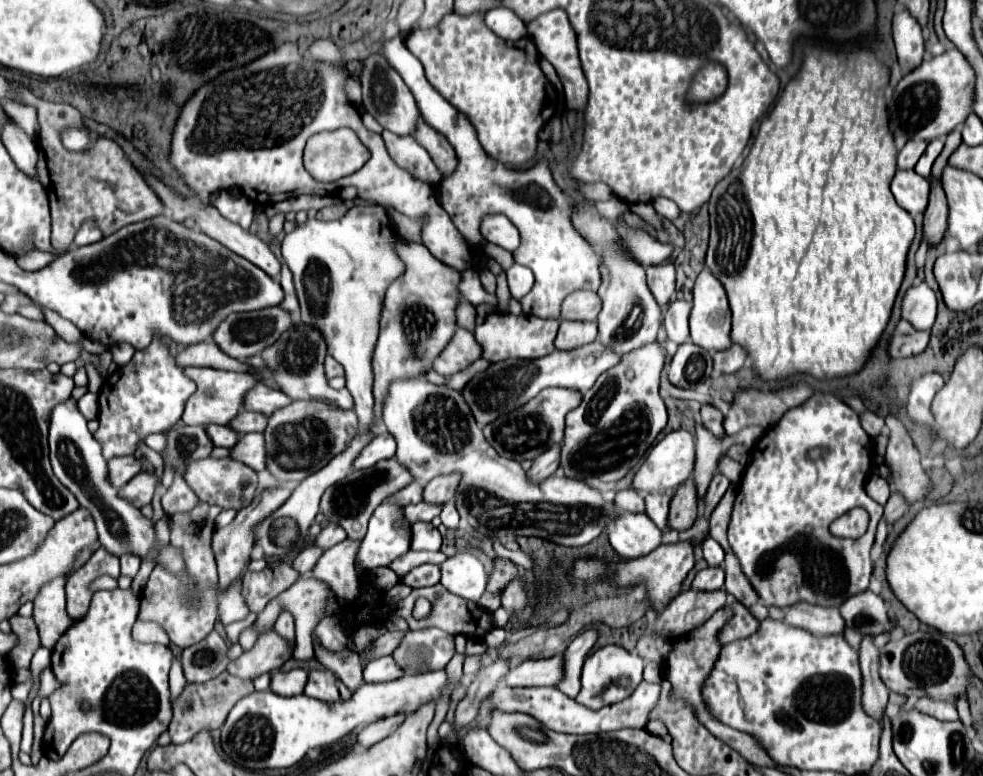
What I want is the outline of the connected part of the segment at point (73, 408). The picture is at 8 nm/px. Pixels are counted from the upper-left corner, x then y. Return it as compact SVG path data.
M69 398L53 408L49 418L49 450L51 466L59 482L67 486L75 494L79 504L91 512L101 546L105 546L107 552L115 556L135 552L137 556L145 558L155 544L155 528L151 526L151 520L145 518L129 500L125 500L119 494L119 488L109 482L107 460L101 452L101 446L87 430L87 420L79 412L77 400Z

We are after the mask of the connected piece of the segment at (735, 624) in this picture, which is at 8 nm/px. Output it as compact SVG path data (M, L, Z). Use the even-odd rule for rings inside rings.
M731 602L725 606L727 610L733 612L733 616L727 620L725 628L721 628L719 632L719 644L725 646L733 640L739 640L739 638L749 638L751 634L757 632L759 628L759 620L741 604L741 602Z

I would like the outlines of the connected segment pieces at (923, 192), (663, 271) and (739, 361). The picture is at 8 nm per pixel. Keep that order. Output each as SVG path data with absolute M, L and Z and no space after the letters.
M897 170L891 192L901 208L905 208L911 216L925 212L927 208L927 196L929 196L929 180L919 176L915 170Z
M673 262L661 264L657 268L647 268L647 284L657 304L665 308L675 296L675 266Z
M737 344L727 348L725 352L715 354L715 370L719 374L735 374L737 370L741 370L745 366L745 362L747 362L747 354Z

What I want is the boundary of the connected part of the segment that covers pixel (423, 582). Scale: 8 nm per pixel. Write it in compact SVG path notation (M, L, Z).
M421 564L417 568L413 568L405 578L403 582L411 588L421 588L421 586L433 586L437 584L441 578L441 570L437 564Z

